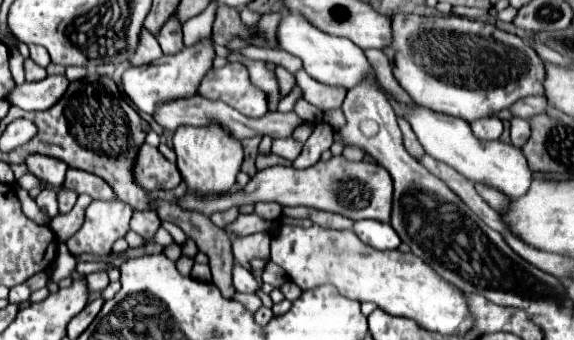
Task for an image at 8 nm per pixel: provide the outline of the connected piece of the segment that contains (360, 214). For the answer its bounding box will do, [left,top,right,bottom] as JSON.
[180,156,392,222]

